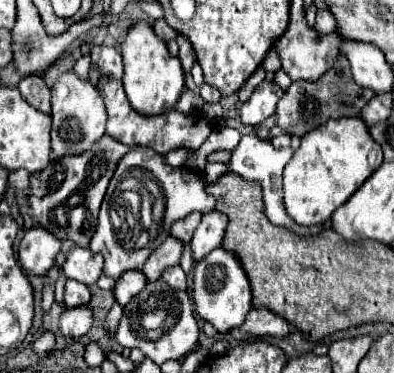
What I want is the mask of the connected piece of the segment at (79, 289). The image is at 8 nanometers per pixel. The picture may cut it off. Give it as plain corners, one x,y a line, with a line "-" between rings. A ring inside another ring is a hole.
67,280
65,284
65,306
69,308
79,308
79,306
87,306
91,300
89,288
85,284

